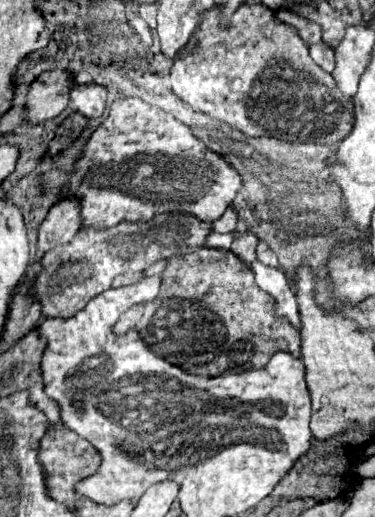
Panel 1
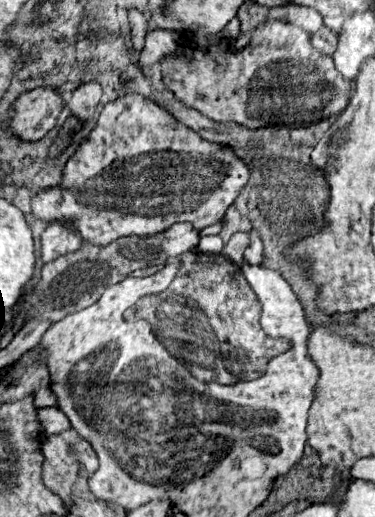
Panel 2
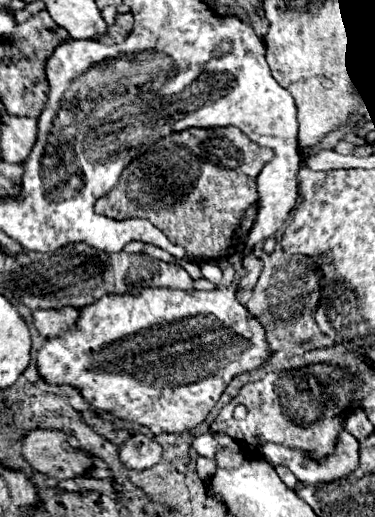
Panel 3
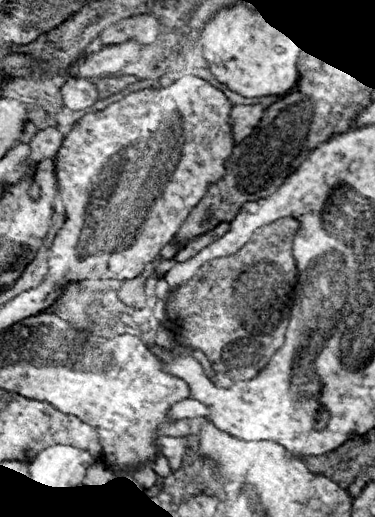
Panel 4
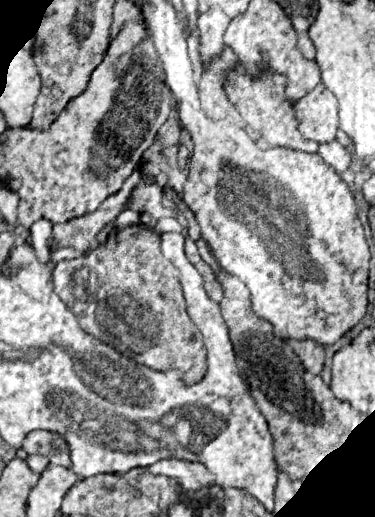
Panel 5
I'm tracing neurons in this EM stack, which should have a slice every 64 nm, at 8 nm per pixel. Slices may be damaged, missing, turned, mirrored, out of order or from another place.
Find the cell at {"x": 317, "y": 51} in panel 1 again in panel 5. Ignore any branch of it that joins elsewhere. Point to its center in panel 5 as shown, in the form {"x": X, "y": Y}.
{"x": 212, "y": 25}

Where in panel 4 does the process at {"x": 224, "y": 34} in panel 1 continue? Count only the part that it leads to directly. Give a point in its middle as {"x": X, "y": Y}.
{"x": 1, "y": 245}

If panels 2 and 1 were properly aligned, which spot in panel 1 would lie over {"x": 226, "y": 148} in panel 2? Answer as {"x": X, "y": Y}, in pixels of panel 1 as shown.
{"x": 227, "y": 150}

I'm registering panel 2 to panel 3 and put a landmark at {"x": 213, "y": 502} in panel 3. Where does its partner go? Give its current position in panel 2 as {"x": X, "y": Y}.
{"x": 138, "y": 5}

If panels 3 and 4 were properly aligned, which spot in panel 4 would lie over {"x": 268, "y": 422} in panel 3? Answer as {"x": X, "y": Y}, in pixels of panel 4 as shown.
{"x": 7, "y": 211}

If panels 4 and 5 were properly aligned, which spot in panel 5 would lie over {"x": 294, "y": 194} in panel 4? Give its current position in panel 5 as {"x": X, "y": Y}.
{"x": 224, "y": 378}

